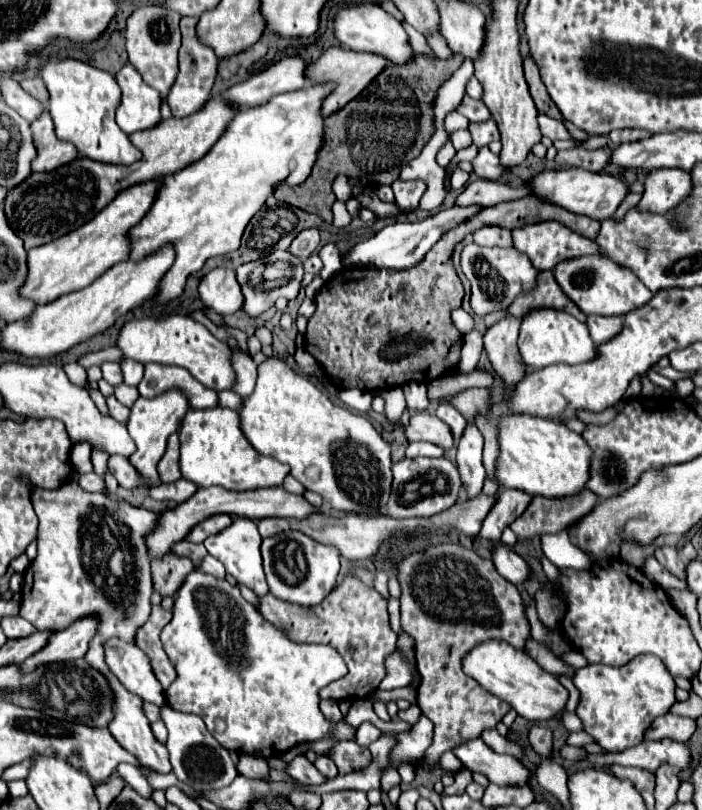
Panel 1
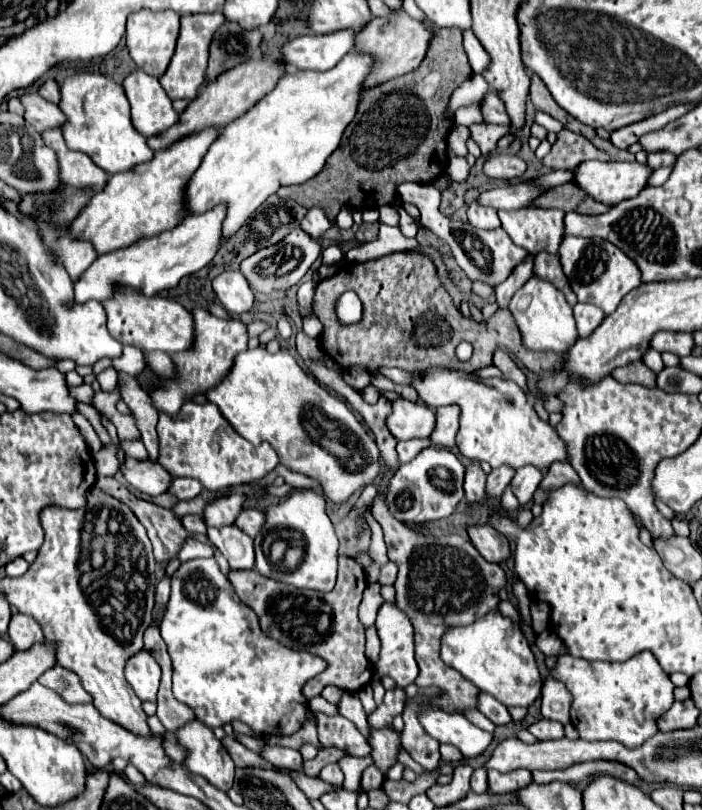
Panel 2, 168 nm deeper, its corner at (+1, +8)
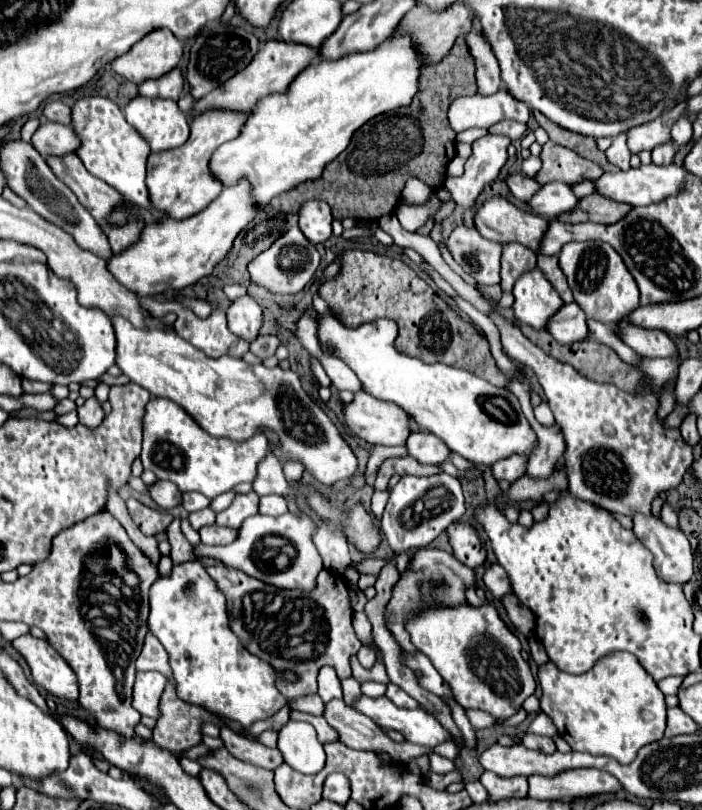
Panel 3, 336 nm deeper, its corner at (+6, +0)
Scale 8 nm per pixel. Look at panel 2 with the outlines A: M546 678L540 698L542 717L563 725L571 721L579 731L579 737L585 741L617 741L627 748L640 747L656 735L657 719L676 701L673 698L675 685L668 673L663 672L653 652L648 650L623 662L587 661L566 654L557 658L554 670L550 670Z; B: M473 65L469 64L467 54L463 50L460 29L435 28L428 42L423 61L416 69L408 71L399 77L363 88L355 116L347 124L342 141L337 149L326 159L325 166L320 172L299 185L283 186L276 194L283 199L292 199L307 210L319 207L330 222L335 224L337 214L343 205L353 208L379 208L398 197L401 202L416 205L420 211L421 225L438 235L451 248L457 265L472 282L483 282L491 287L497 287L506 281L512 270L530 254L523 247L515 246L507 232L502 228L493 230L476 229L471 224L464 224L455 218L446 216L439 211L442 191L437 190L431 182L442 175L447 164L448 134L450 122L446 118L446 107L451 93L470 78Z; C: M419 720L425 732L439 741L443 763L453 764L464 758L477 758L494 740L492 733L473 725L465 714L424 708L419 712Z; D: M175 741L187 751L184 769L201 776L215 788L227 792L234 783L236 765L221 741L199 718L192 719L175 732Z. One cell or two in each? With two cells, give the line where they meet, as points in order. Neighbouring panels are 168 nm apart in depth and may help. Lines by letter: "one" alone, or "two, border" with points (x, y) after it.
A: two, border (549, 672), (560, 680), (570, 692), (572, 697), (570, 704), (571, 720)
B: two, border (430, 183), (403, 181), (395, 188), (397, 196)
C: two, border (440, 744), (451, 744), (459, 751), (463, 758)
D: one

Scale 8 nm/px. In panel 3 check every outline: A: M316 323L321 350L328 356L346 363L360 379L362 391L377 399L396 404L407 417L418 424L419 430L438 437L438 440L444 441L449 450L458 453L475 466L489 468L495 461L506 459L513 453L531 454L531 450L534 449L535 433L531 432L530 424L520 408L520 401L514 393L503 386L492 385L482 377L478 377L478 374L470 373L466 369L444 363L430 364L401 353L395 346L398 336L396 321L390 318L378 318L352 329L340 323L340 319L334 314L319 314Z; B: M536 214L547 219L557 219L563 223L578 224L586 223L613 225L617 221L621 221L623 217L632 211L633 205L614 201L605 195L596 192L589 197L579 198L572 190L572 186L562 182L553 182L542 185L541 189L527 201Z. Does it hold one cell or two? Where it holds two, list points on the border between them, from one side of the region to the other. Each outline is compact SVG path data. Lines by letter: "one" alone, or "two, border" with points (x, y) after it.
A: one
B: two, border (581, 198), (572, 211), (565, 212), (557, 218)

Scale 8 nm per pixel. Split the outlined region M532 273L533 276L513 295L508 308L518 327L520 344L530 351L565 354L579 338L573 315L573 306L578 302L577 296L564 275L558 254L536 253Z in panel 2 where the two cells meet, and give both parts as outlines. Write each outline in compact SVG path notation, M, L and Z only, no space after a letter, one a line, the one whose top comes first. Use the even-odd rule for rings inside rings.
M546 252L536 253L532 262L532 273L539 280L550 282L556 289L563 292L566 301L571 306L577 304L577 296L570 288L567 277L564 275L558 254L551 255L551 253Z
M530 277L513 295L508 311L512 314L520 333L520 344L530 351L551 351L565 354L579 338L571 306L564 293L550 282Z

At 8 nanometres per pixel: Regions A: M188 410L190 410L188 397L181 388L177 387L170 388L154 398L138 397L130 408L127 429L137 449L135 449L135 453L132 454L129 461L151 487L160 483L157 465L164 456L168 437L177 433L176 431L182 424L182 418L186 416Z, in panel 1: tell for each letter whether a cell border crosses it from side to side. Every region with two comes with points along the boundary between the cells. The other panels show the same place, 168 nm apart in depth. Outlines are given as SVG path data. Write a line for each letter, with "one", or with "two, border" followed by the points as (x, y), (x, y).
A: one

